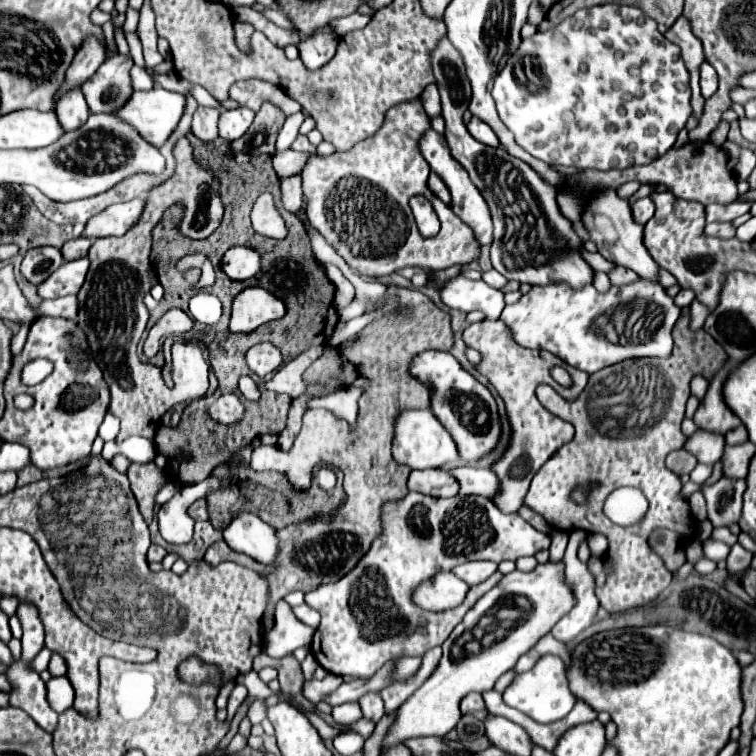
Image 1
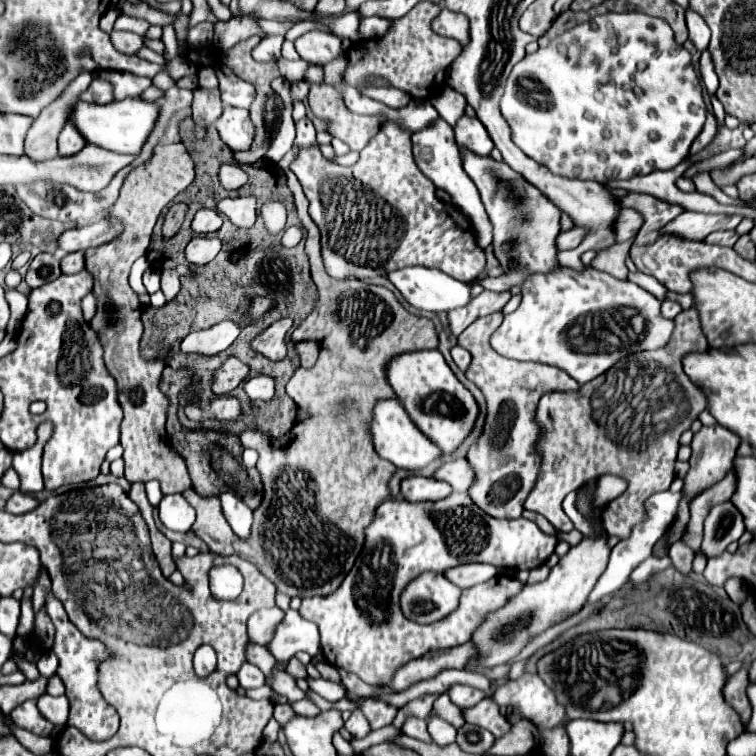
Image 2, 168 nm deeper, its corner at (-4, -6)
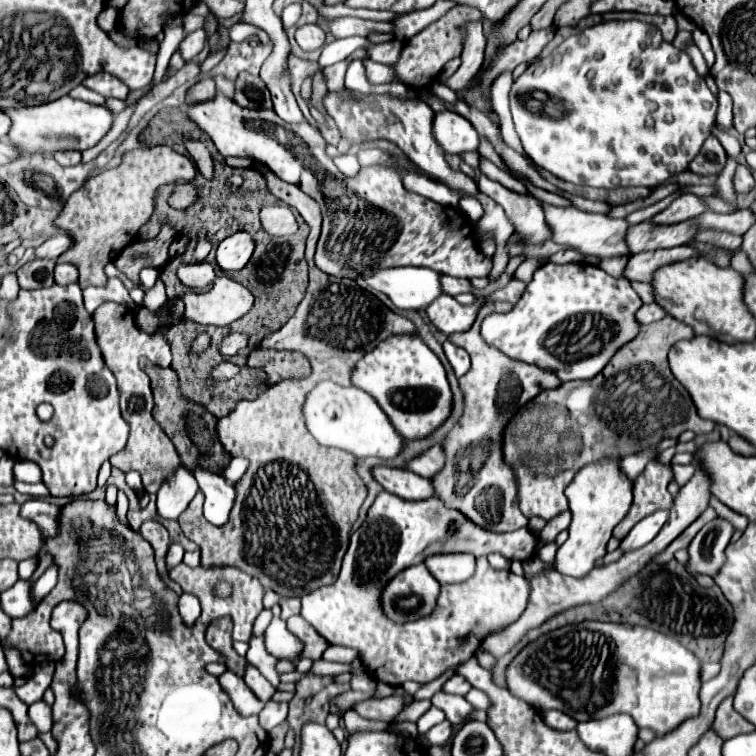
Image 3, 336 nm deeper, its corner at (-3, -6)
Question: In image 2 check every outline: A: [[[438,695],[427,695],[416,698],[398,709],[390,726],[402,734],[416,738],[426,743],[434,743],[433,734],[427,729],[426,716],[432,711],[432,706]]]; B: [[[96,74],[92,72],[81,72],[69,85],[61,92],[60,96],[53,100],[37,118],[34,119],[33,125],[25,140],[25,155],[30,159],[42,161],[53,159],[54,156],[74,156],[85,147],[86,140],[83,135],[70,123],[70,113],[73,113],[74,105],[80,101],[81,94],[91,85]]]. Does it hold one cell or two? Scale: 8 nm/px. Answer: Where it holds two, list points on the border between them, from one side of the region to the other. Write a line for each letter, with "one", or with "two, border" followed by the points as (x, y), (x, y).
A: two, border (425, 719), (410, 716), (402, 724), (400, 731)
B: two, border (69, 123), (58, 134), (58, 154)

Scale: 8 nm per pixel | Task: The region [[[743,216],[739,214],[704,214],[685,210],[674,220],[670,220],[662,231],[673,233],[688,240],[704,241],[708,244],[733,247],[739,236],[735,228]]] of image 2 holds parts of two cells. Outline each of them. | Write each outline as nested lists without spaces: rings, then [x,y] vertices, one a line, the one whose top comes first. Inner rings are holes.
[[[685,210],[674,220],[670,220],[662,231],[673,233],[688,240],[704,241],[705,237],[716,231],[734,231],[743,220],[739,214],[704,214]]]
[[[716,231],[705,237],[704,242],[708,244],[733,247],[735,242],[738,241],[739,236],[734,231]]]

